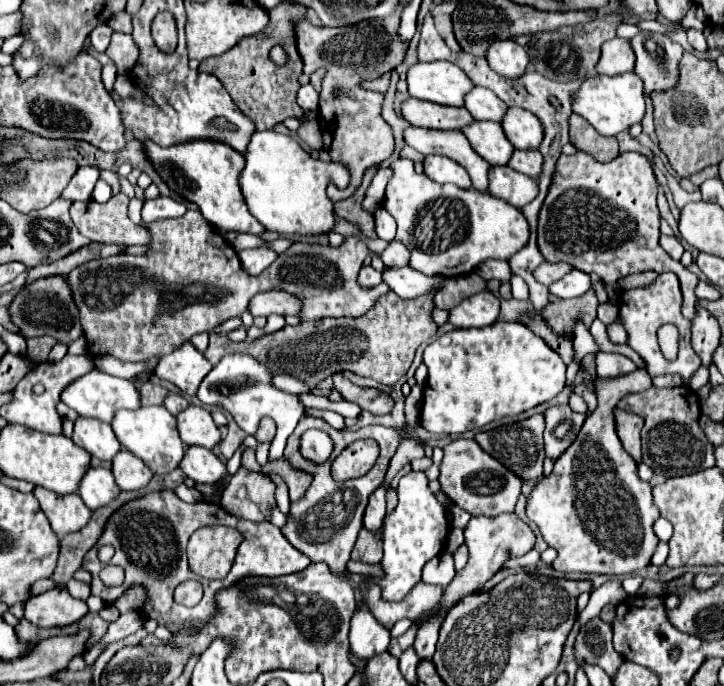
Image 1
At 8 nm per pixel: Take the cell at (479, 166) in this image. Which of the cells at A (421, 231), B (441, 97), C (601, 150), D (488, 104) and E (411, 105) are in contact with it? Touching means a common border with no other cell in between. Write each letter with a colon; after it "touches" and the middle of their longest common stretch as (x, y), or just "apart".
A: touches (478, 191)
B: apart
C: apart
D: apart
E: touches (435, 129)

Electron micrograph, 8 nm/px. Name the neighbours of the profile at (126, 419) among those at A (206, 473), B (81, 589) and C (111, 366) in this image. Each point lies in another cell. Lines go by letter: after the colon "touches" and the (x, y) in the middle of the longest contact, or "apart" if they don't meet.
A: touches (183, 457)
B: apart
C: apart

